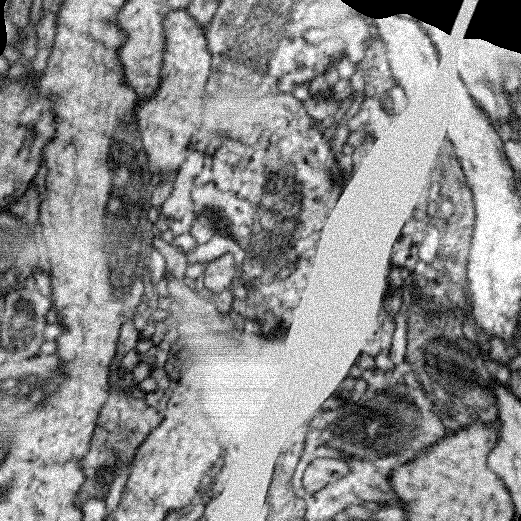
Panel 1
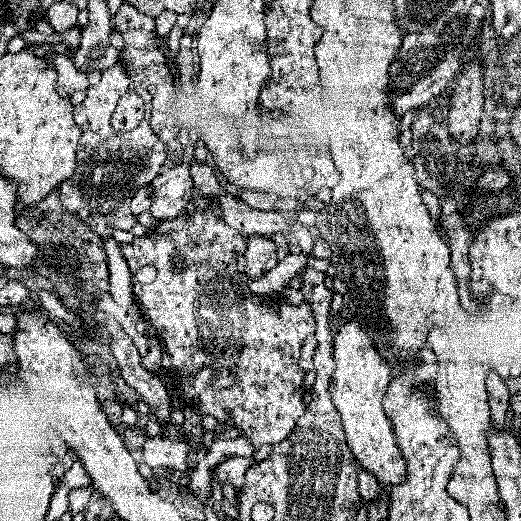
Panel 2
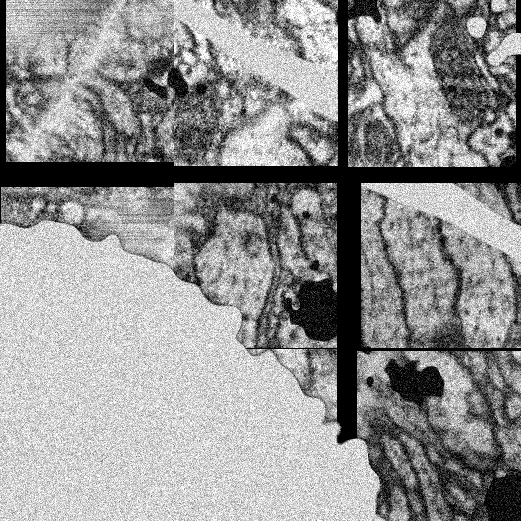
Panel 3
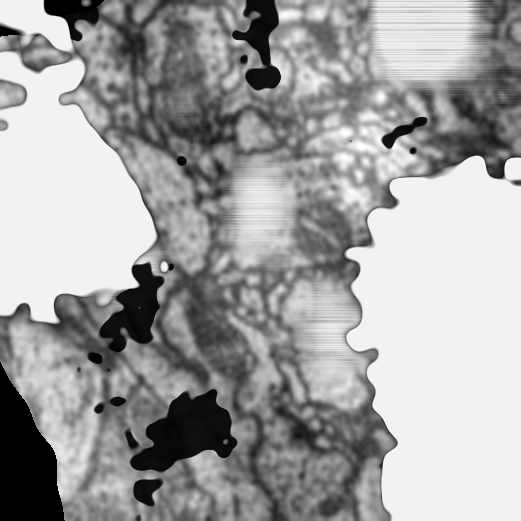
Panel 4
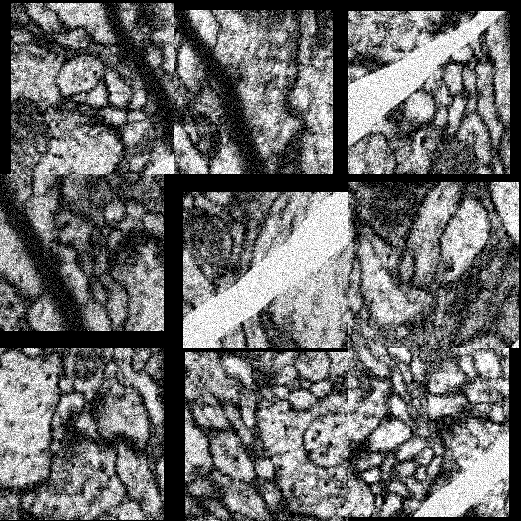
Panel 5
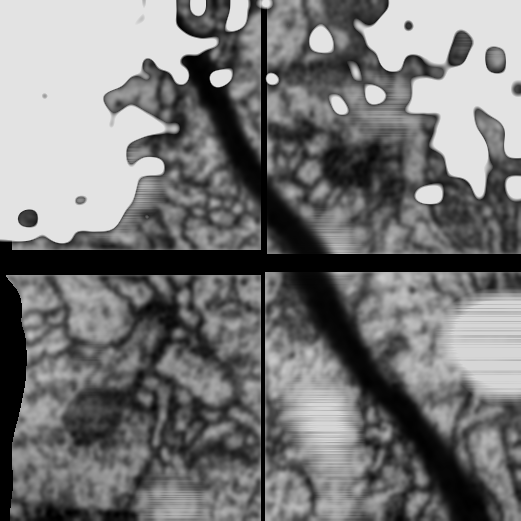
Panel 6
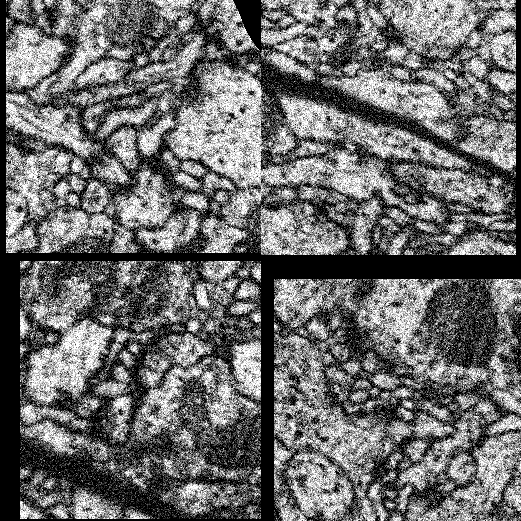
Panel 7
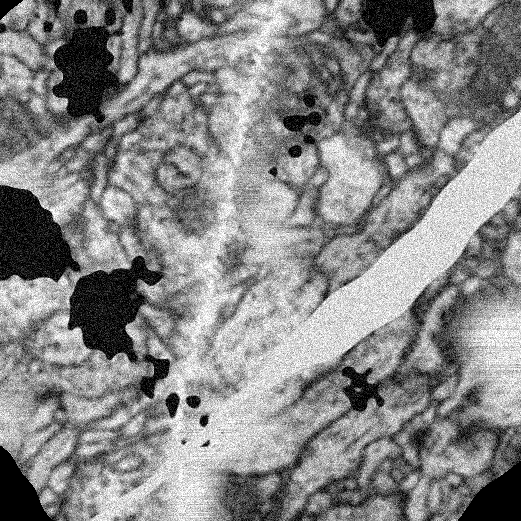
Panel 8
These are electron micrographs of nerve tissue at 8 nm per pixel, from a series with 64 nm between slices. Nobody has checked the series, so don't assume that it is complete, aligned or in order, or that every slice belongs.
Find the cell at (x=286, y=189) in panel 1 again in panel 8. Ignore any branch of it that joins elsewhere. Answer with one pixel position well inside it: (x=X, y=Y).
(x=192, y=255)

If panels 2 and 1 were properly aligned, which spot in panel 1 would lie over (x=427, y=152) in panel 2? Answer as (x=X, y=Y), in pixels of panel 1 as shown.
(x=25, y=316)

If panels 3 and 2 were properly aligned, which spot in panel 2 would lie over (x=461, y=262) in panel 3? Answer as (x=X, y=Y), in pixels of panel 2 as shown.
(x=382, y=408)

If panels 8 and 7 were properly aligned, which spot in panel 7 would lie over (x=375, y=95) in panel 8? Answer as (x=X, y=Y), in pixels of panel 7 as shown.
(x=157, y=348)

